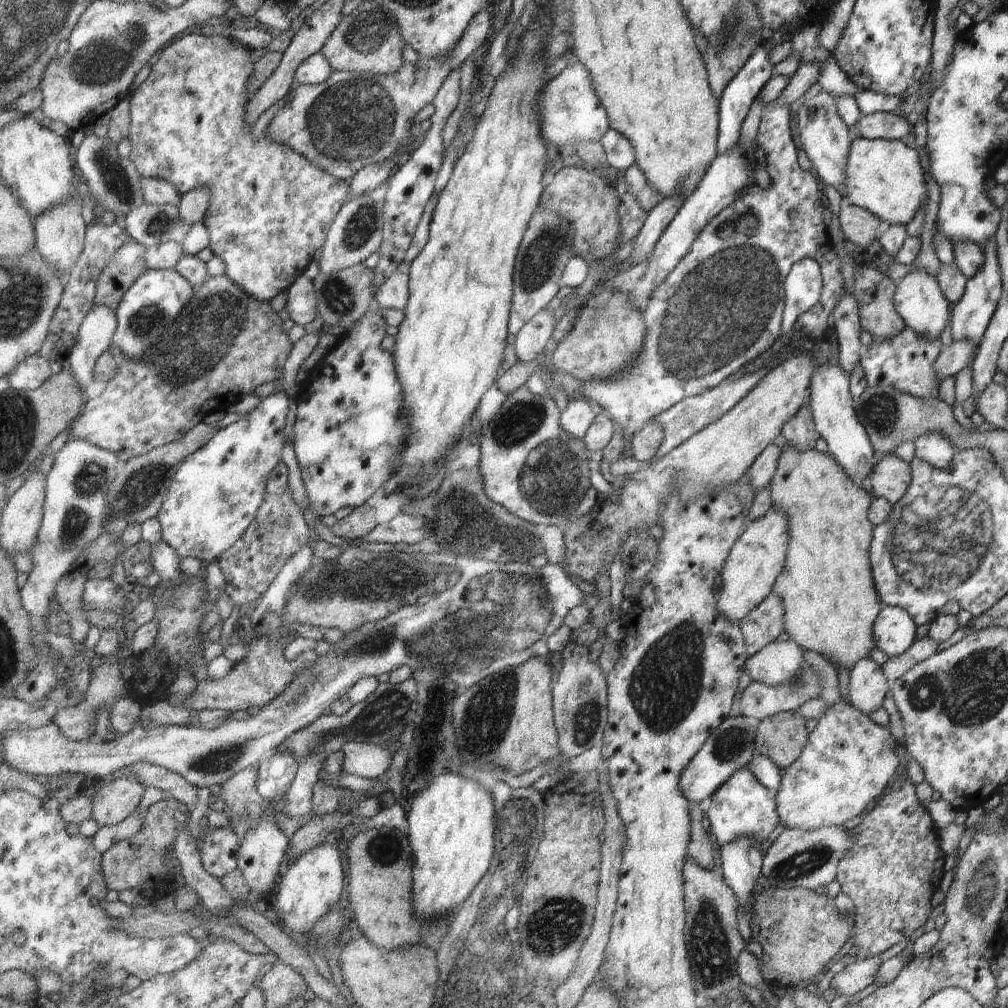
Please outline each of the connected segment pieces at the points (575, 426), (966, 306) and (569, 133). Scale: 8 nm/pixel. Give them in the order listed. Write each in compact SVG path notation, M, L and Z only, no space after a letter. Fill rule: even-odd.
M589 399L570 400L561 416L561 426L575 438L584 440L597 418L595 404Z
M994 240L985 242L981 246L981 252L983 252L983 264L975 272L973 278L966 279L963 294L961 294L961 298L953 306L951 312L951 330L949 330L953 341L969 340L969 342L973 342L974 346L979 344L981 336L983 336L983 332L987 324L989 324L991 314L995 310L995 304L997 304L997 300L1003 291Z
M579 61L569 65L550 80L539 98L539 108L541 108L541 132L561 154L574 152L576 150L574 147L583 142L600 142L609 128L612 128L605 105L601 104L595 92L589 69Z

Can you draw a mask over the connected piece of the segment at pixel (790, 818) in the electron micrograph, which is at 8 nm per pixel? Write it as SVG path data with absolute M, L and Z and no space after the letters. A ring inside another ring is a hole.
M839 701L827 707L823 716L817 720L813 731L799 756L787 768L780 769L781 780L776 792L775 812L781 826L810 831L826 826L841 826L850 818L867 811L871 803L881 794L893 772L899 767L893 739L886 727L876 724L848 702Z

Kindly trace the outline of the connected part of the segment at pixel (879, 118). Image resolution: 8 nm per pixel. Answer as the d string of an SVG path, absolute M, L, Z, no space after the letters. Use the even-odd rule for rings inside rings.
M873 113L857 118L853 130L864 139L900 140L910 130L905 118L893 113Z

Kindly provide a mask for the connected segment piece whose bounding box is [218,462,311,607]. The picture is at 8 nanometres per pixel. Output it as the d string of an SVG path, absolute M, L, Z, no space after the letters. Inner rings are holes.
M281 462L267 480L265 504L256 520L245 531L241 540L218 560L218 566L225 578L225 593L233 605L242 607L257 603L254 600L269 590L279 578L283 567L287 566L287 560L291 560L308 545L311 530L307 523L307 516L295 502L289 486L289 468Z

